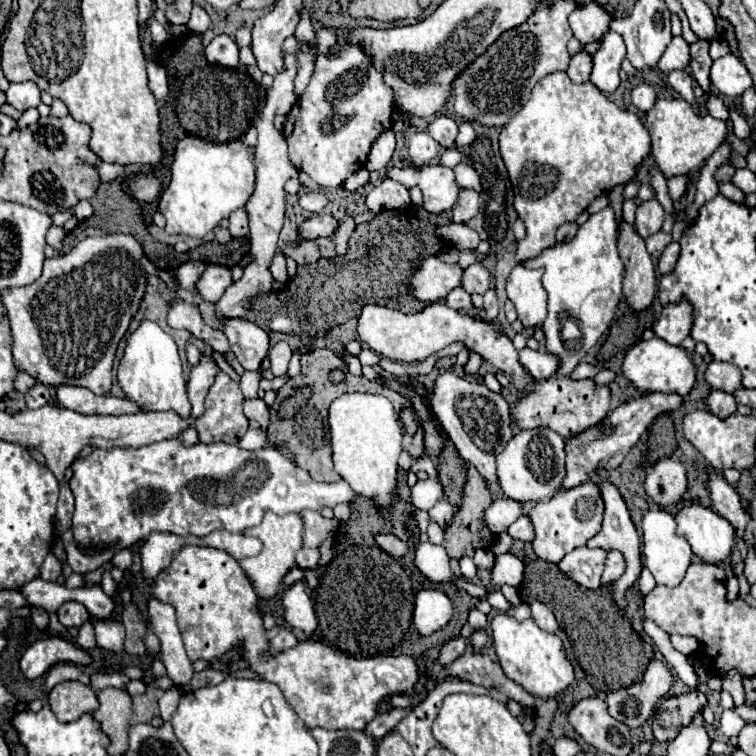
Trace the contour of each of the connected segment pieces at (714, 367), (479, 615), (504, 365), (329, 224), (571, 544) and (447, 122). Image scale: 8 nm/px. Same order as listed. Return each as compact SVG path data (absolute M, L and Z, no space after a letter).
M714 360L706 368L704 380L710 386L710 390L722 390L728 394L734 394L738 388L742 388L742 374L740 374L738 366L730 364L730 362L716 362Z
M473 608L468 615L467 619L468 623L472 626L472 628L485 629L488 625L487 623L487 615L478 610L477 608Z
M433 302L427 305L418 314L404 314L398 310L388 310L384 306L364 306L358 318L358 336L364 344L368 344L374 352L392 358L396 362L422 362L430 354L446 348L448 344L462 340L466 348L474 348L484 360L492 362L498 370L512 376L516 388L524 392L526 384L532 384L530 376L522 364L518 364L518 352L512 346L512 340L504 334L496 334L496 328L484 320L474 320L466 314L460 314L442 302Z
M316 214L300 226L300 236L306 240L314 240L320 236L332 236L336 230L338 230L338 220L334 216Z
M598 482L580 484L578 488L558 492L558 494L554 494L554 498L550 498L546 502L528 504L526 508L528 508L528 516L536 528L536 538L532 542L534 552L538 558L544 558L548 562L560 562L568 552L584 546L602 528L604 500L602 500Z
M438 116L438 118L434 118L434 120L428 124L426 132L428 132L442 148L450 148L450 146L454 144L454 140L456 140L458 124L456 124L452 118L448 118L448 116Z

